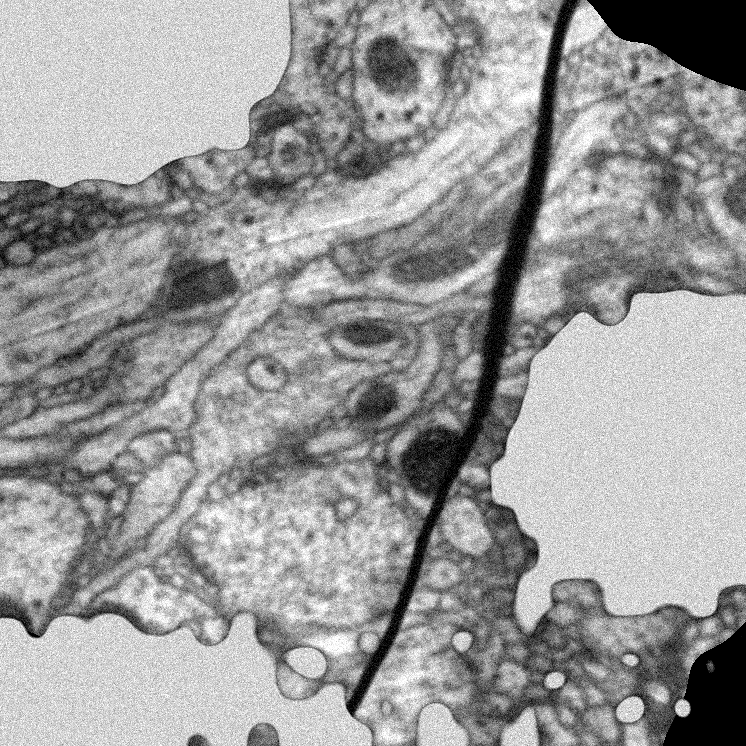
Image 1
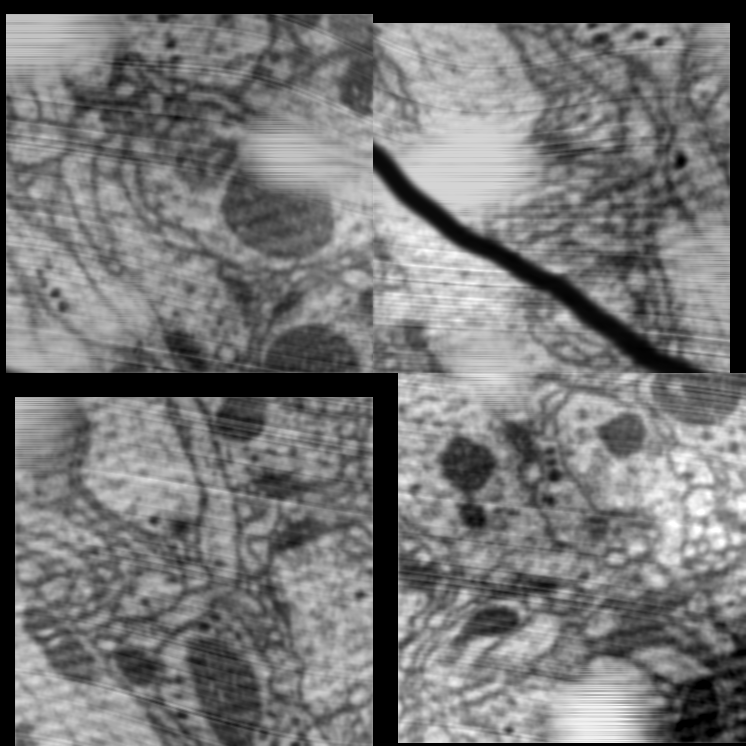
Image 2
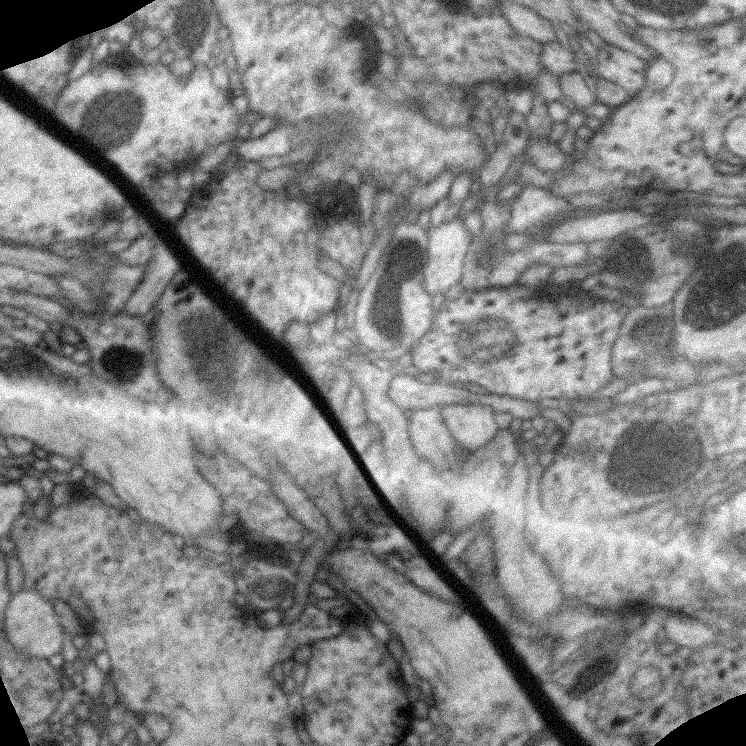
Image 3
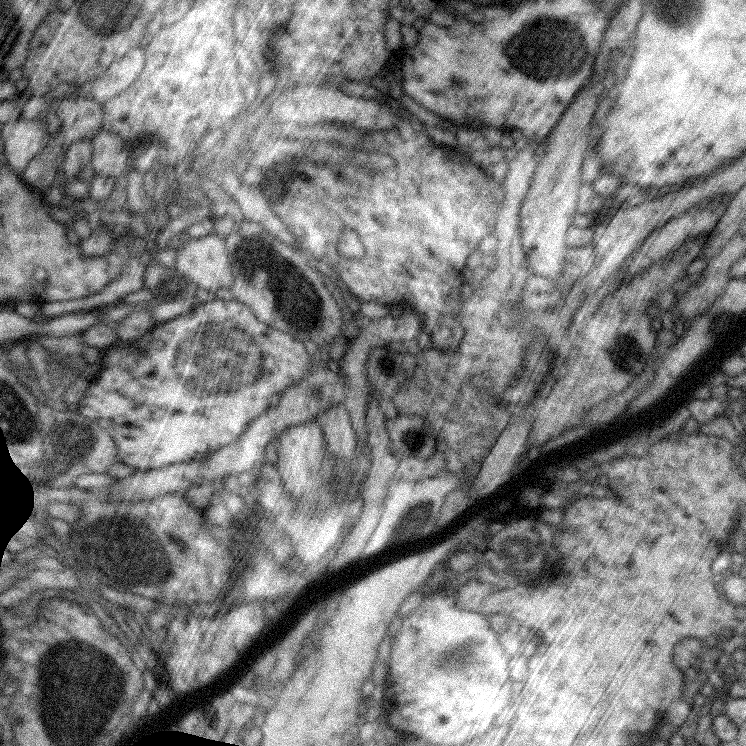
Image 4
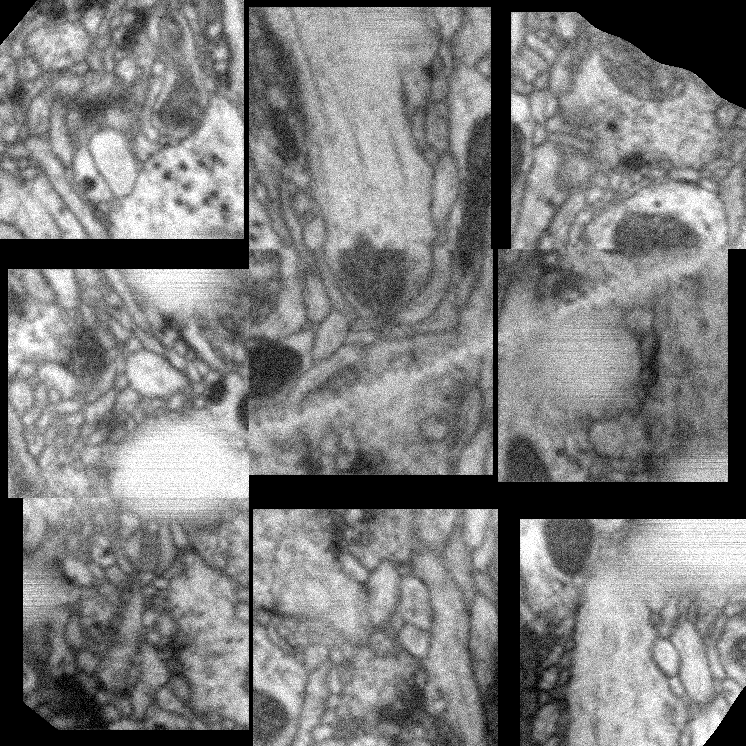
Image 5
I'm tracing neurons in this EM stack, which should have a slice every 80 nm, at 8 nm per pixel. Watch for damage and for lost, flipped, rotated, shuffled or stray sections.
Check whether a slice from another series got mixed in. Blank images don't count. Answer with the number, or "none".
none

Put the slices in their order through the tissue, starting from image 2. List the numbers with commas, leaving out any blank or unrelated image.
2, 3, 4, 1, 5

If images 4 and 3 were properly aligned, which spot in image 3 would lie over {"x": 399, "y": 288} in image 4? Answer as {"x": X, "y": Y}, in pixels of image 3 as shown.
{"x": 288, "y": 300}

